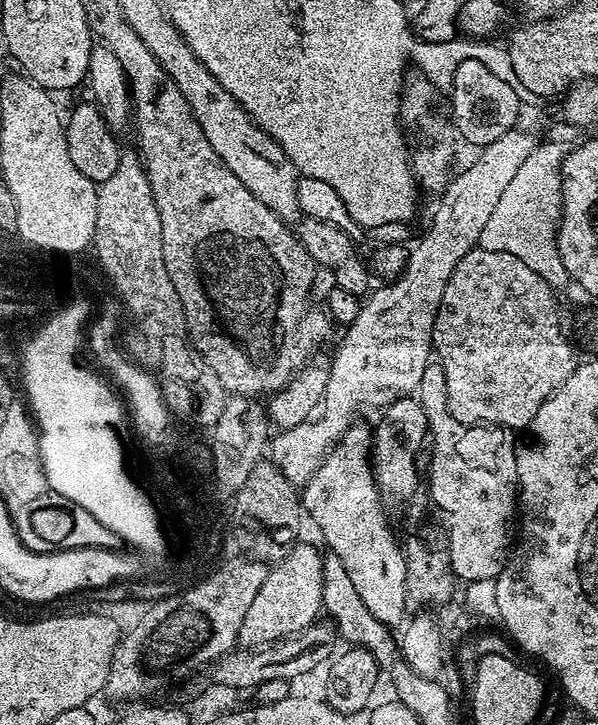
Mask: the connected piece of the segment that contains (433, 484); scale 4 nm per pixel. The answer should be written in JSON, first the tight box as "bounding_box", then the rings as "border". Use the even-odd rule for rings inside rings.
{"bounding_box":[418,362,518,582],"border":[[[430,362],[426,370],[422,370],[422,382],[418,389],[418,399],[422,410],[425,412],[426,422],[428,423],[427,431],[430,433],[430,444],[432,440],[432,465],[428,468],[428,485],[427,491],[430,493],[430,500],[433,505],[436,504],[444,511],[444,516],[448,519],[448,561],[452,563],[452,573],[456,576],[457,581],[467,582],[470,580],[495,580],[504,568],[506,557],[510,552],[510,540],[508,544],[508,531],[513,531],[514,517],[518,512],[518,481],[516,479],[516,450],[518,447],[517,433],[511,428],[503,428],[500,424],[463,424],[458,422],[448,412],[446,406],[446,374],[442,370],[439,362]]]}

